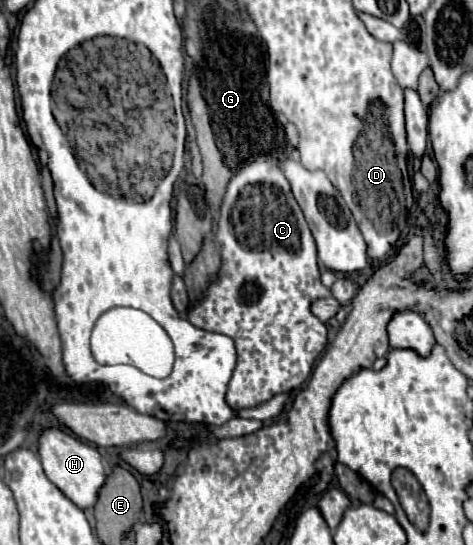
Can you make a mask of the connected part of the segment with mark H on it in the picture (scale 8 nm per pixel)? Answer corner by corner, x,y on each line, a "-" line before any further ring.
47,430
39,438
39,456
43,462
43,470
47,478
81,510
89,510
95,506
95,500
99,498
99,488
103,488
107,476
103,470
103,458
97,452
97,448
81,442
73,434
67,434
63,430

